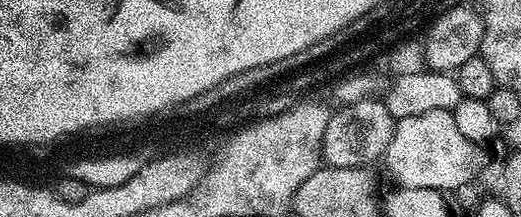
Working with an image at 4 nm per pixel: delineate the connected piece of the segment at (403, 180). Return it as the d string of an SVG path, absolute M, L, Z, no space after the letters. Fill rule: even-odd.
M429 110L429 114L410 116L395 121L393 138L385 153L387 168L401 188L424 188L450 193L450 188L467 184L483 168L483 148L465 138L453 122L450 112Z

